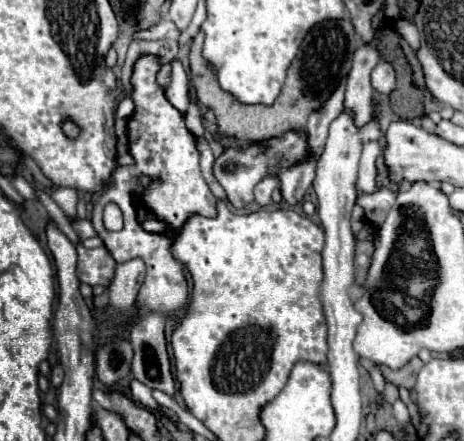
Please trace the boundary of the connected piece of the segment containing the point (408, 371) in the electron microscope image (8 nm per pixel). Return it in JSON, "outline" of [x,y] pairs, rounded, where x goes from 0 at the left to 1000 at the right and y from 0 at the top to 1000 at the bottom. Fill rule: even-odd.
{"outline":[[[888,812],[888,816],[884,816],[871,834],[862,834],[862,839],[841,839],[841,834],[823,830],[819,844],[823,844],[823,853],[832,857],[832,866],[841,866],[841,871],[849,871],[849,875],[871,875],[871,880],[888,884],[892,871],[897,871],[901,839],[905,839],[909,830],[914,830],[914,821],[909,821],[905,812]]]}

